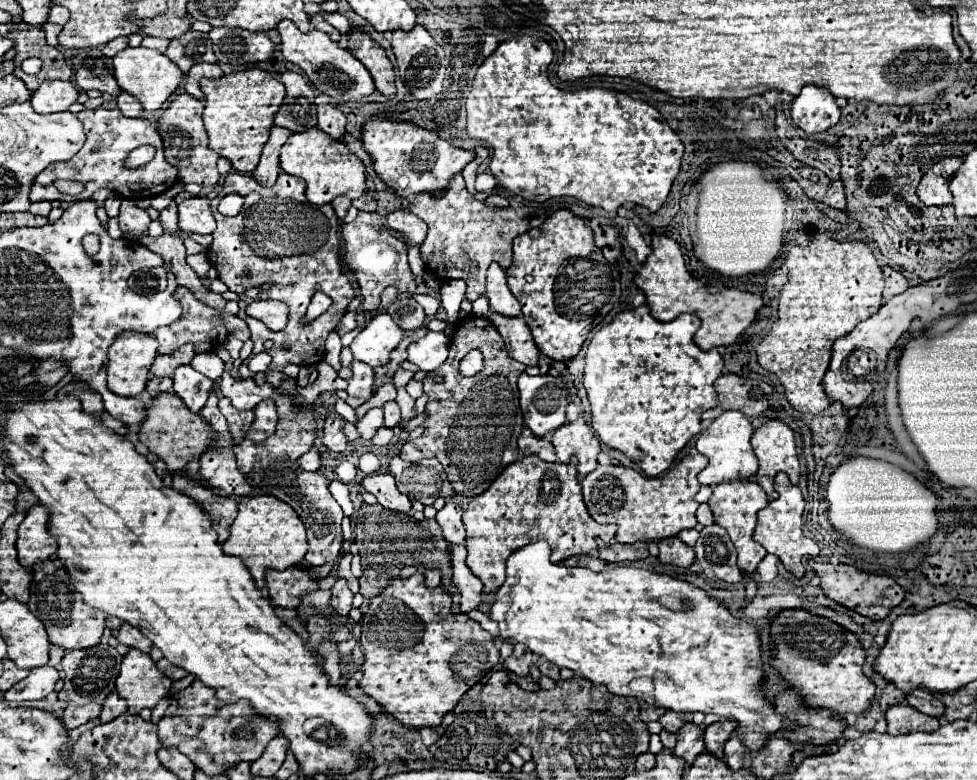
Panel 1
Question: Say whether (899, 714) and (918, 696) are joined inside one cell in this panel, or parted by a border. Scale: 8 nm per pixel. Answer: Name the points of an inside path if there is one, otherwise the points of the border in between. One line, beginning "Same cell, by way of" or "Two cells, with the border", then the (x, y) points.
Two cells, with the border (907, 704), (910, 704), (912, 707), (914, 707), (914, 709), (917, 709), (918, 711), (925, 713), (926, 715), (937, 717), (940, 719)

